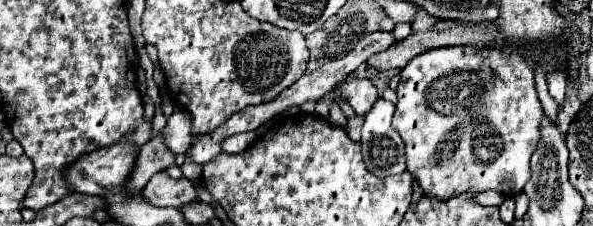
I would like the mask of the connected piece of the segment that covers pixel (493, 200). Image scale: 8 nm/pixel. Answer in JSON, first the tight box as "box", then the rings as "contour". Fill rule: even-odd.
{"box":[476,190,506,206],"contour":[[[488,190],[488,192],[478,192],[476,200],[478,200],[478,204],[500,206],[500,204],[506,200],[506,196],[504,196],[504,194],[500,194],[500,192],[492,192],[492,190]]]}

